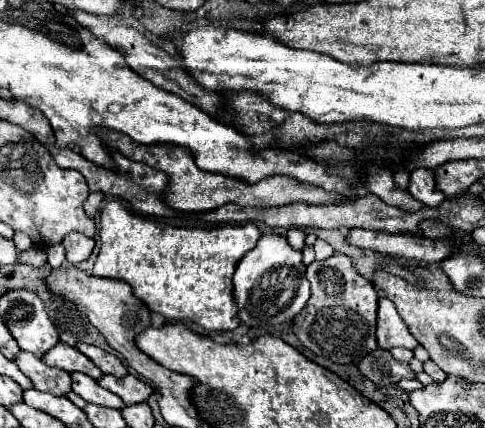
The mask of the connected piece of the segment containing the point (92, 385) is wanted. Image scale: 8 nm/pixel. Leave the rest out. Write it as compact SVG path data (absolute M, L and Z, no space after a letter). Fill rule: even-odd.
M70 373L70 377L72 377L72 391L76 395L80 395L82 399L96 403L96 405L102 405L102 407L112 407L112 409L124 407L124 401L120 397L116 397L114 393L102 389L96 379L92 379L84 373Z

